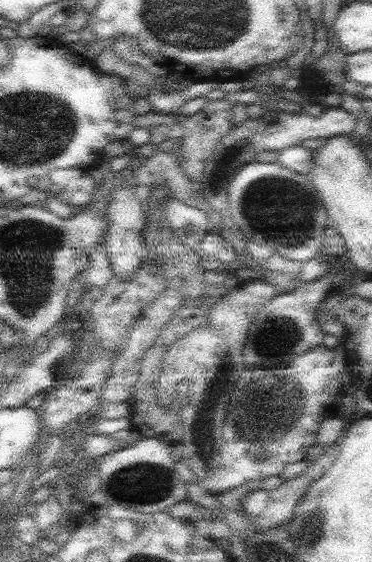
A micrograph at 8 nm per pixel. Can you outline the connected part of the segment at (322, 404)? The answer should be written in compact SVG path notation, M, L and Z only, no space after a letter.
M340 343L332 348L322 344L310 349L307 353L294 358L283 369L244 369L239 376L240 380L236 382L236 388L232 390L223 424L224 444L219 450L221 470L210 479L201 482L200 487L217 497L225 490L234 489L247 482L264 481L271 476L282 477L288 464L304 460L308 449L317 443L316 437L322 421L340 414L347 390L338 376L346 368L345 350Z

